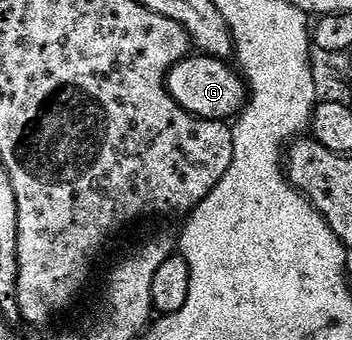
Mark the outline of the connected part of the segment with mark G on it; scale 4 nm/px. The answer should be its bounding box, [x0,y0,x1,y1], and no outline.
[168,55,246,122]

